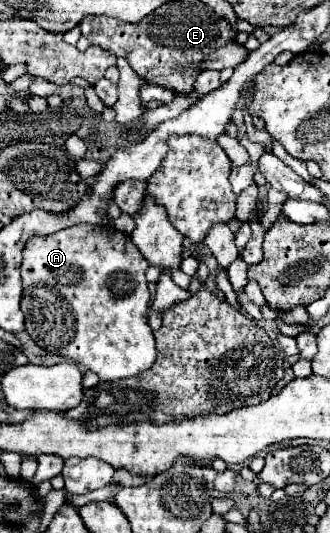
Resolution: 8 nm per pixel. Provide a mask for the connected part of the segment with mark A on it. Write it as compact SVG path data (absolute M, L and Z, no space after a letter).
M78 223L74 227L62 229L58 233L52 235L34 235L30 237L30 241L26 241L24 245L24 261L22 261L22 283L24 283L24 293L22 293L22 311L26 315L26 331L28 335L46 351L60 353L62 357L72 359L74 363L84 365L86 369L94 371L98 375L100 381L116 381L116 379L124 379L124 377L134 377L146 369L150 369L150 365L154 365L156 361L156 339L152 335L152 329L148 325L148 301L150 301L150 293L148 293L148 281L144 277L148 269L148 261L142 257L142 253L138 253L138 247L130 241L128 235L120 233L120 231L104 231L98 229L90 223Z

